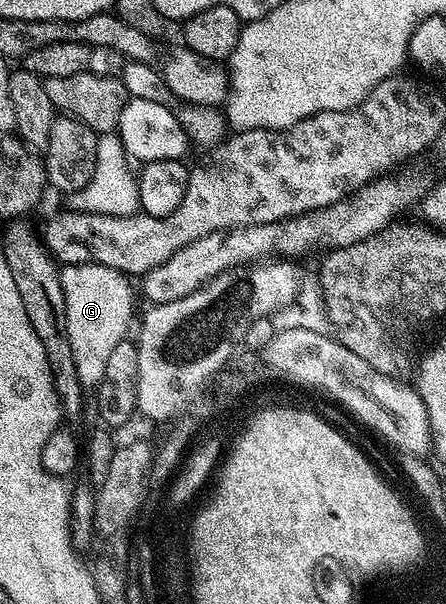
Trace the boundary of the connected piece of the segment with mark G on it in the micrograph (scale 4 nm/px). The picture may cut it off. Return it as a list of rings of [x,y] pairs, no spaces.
[[[99,263],[64,265],[60,269],[62,295],[65,298],[64,330],[74,360],[80,387],[91,390],[105,374],[106,361],[117,344],[124,341],[133,310],[130,279],[117,269]]]

